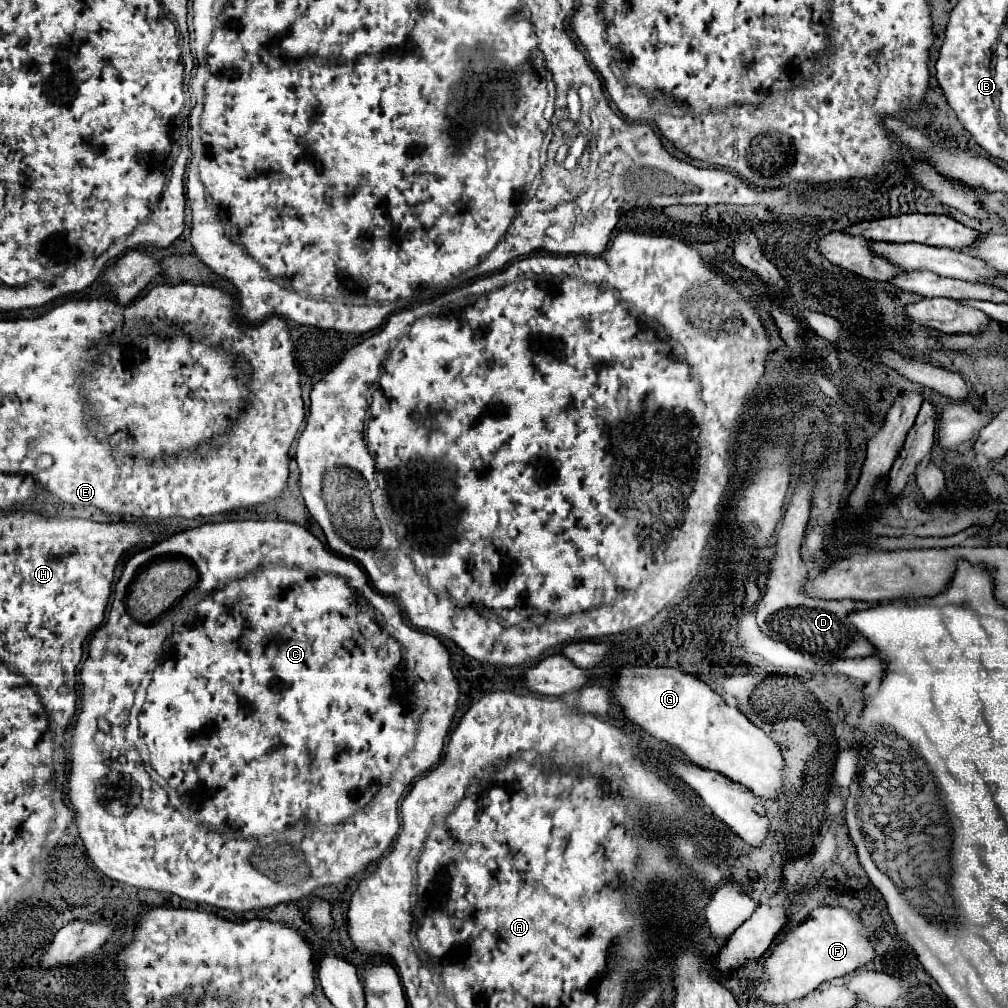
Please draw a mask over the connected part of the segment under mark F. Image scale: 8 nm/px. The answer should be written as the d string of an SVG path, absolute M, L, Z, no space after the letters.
M841 906L813 910L801 926L787 932L787 936L771 948L765 974L757 980L757 986L751 986L751 992L767 1004L789 1004L791 1000L805 998L821 982L855 972L875 958L875 950L863 932L863 920Z

